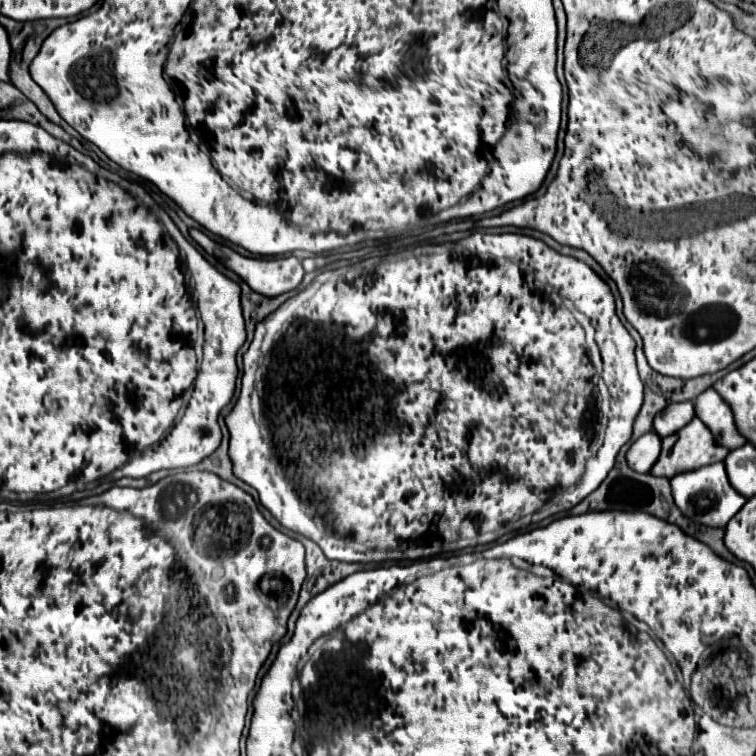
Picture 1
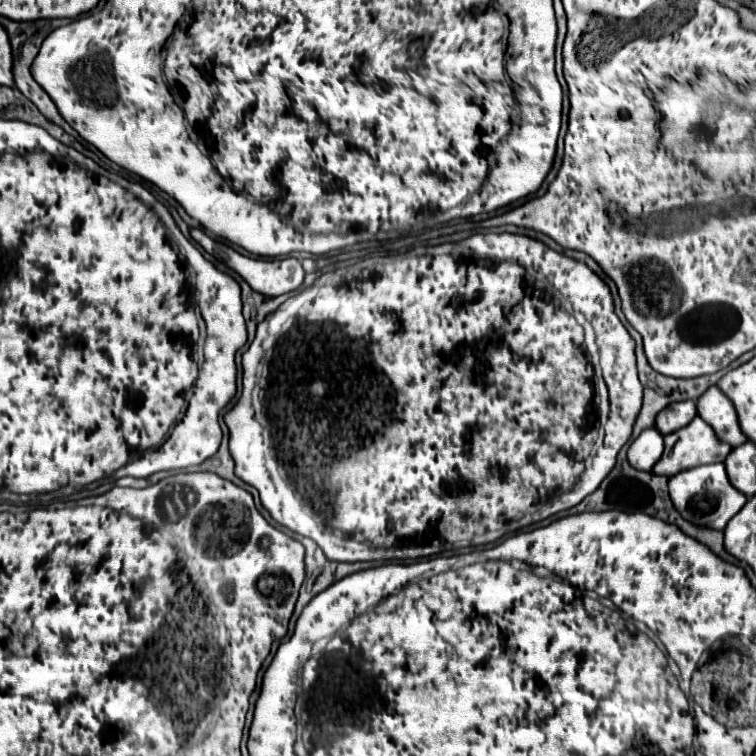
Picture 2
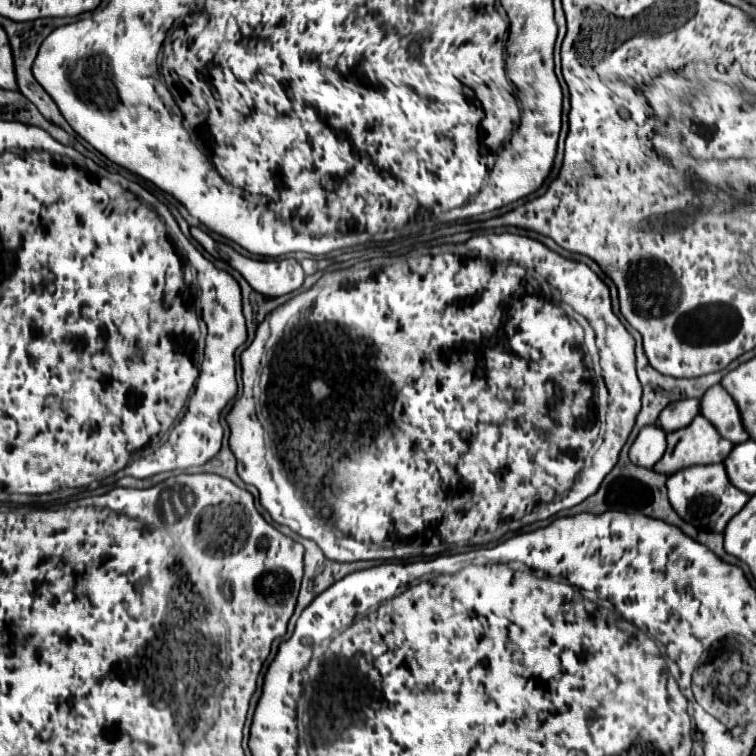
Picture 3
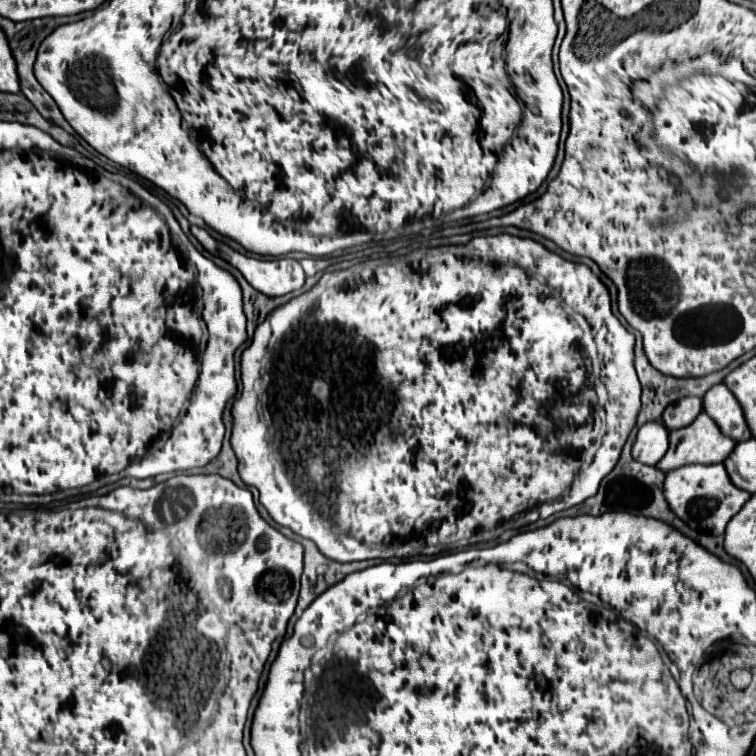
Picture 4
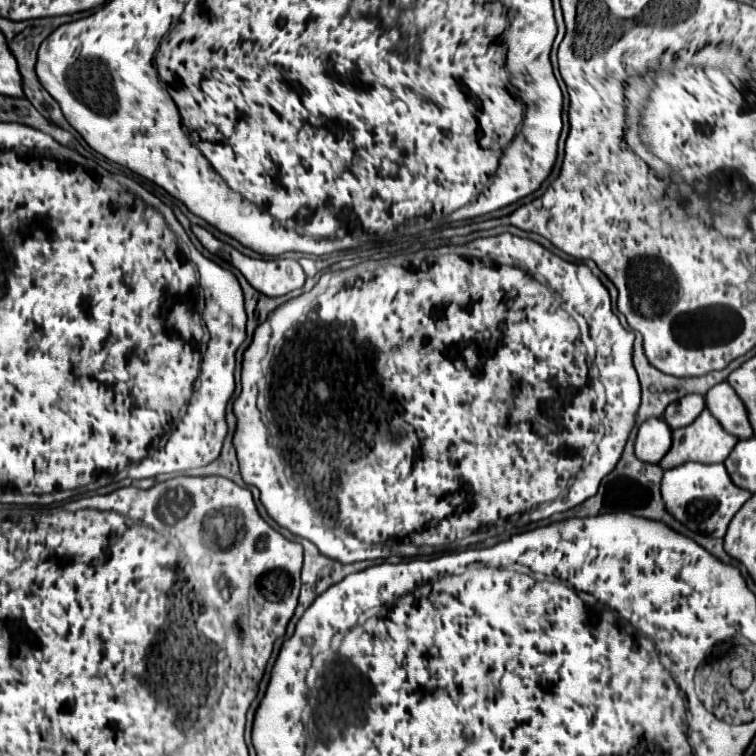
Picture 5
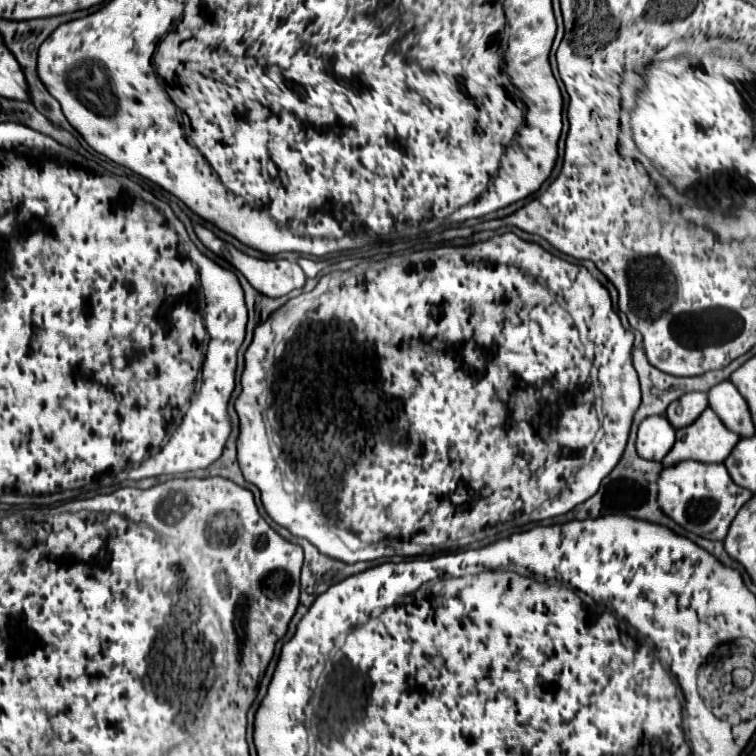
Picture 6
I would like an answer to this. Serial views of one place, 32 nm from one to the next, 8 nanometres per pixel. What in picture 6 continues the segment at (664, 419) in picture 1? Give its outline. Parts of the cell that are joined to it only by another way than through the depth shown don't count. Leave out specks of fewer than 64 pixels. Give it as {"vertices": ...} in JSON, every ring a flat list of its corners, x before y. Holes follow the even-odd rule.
{"vertices":[[690,392,688,396,682,396,680,400,668,406,666,418,674,428,684,428,692,424,706,408,708,408,708,396,704,392]]}

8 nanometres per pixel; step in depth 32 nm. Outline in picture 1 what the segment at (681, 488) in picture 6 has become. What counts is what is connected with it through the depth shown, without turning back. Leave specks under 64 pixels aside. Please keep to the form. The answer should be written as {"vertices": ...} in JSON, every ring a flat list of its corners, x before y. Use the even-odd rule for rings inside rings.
{"vertices":[[716,462,710,466,704,466,700,470,692,470,692,472,684,472,678,474,670,480,672,484,672,496,676,500,676,506,684,512,684,516,688,516,690,520,704,524,704,526,714,526,714,528,724,528,728,524,728,520,744,506,746,498,740,496,728,482,726,470,724,470,724,462]]}

